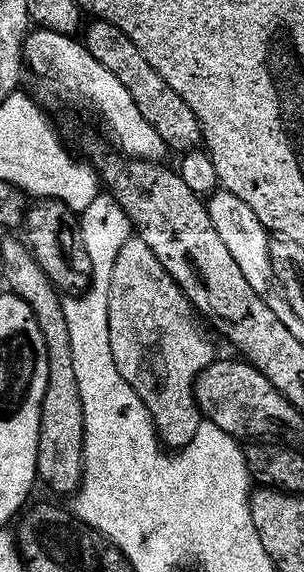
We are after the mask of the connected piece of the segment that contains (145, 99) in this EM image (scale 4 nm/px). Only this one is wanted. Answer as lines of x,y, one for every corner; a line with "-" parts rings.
91,20
87,31
85,30
86,26
82,31
81,41
87,51
97,60
101,60
101,64
105,64
105,68
109,68
109,72
113,72
113,76
117,76
117,80
125,84
125,88
129,88
133,104
137,104
141,116
149,120
153,132
161,136
168,151
186,152
196,149
200,145
201,135
197,116
193,116
193,108
189,108
189,104
185,104
185,100
181,100
181,96
177,96
177,92
173,92
173,88
169,88
169,84
161,80
161,76
152,68
149,60
141,56
137,44
133,44
133,40
129,40
129,36
125,36
125,32
118,30
112,22

